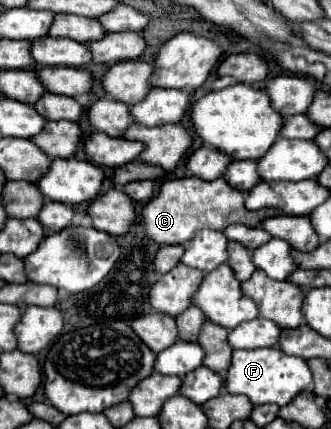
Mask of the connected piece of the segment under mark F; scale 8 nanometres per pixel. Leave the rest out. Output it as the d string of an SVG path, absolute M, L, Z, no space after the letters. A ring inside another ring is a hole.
M278 347L234 351L232 363L224 375L224 391L236 393L236 395L246 395L254 405L276 403L282 407L282 405L290 403L294 399L294 395L298 395L298 391L310 389L310 385L312 385L312 373L308 369L306 359L298 359L294 355L284 355L282 351L278 351Z

